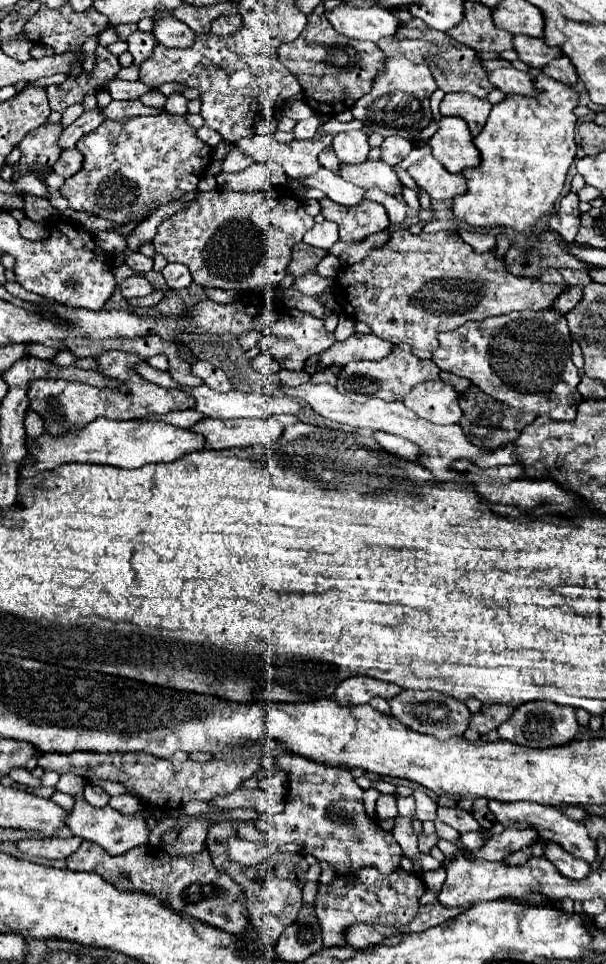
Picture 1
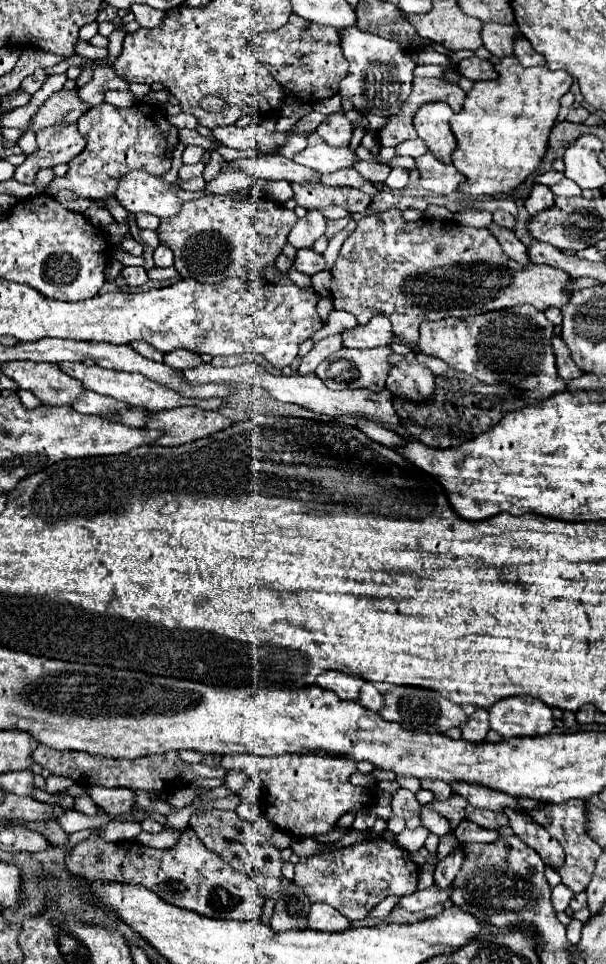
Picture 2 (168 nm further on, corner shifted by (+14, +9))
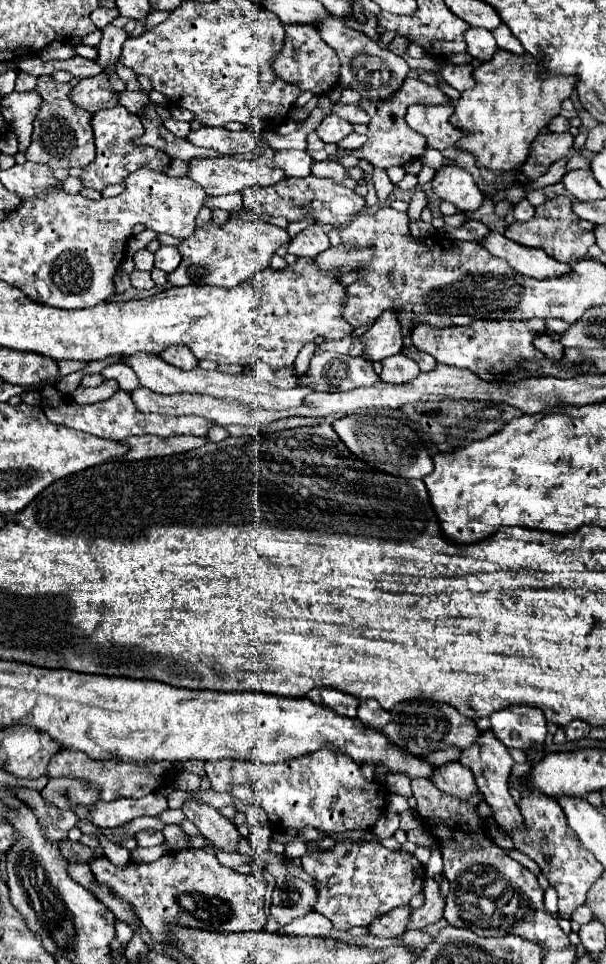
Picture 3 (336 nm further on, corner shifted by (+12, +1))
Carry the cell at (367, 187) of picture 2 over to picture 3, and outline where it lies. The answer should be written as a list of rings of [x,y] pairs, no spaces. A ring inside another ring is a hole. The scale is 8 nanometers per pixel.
[[[328,158],[328,160],[324,160],[324,162],[314,162],[312,164],[312,174],[314,176],[320,176],[320,178],[330,178],[330,180],[334,180],[334,182],[338,182],[338,184],[344,184],[344,186],[348,186],[348,188],[356,188],[356,180],[352,180],[348,174],[346,174],[346,170],[344,170],[344,166],[340,164],[340,162],[336,162],[334,158]]]

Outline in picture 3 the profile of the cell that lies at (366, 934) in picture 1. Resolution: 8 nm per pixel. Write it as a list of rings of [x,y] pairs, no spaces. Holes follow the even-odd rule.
[[[312,912],[306,914],[302,918],[294,918],[290,924],[284,926],[284,934],[290,936],[318,936],[318,938],[326,938],[332,930],[330,920],[326,920],[322,914]]]

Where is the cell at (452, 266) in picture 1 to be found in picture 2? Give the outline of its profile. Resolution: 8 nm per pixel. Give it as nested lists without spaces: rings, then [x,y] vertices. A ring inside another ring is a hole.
[[[392,208],[358,220],[356,230],[342,244],[338,262],[332,268],[330,292],[334,294],[334,308],[354,314],[358,324],[366,324],[372,316],[386,314],[386,318],[392,322],[394,336],[408,344],[416,344],[420,334],[418,328],[424,320],[442,320],[450,316],[466,318],[490,310],[520,306],[526,302],[538,310],[546,310],[548,306],[560,308],[570,298],[566,292],[568,280],[570,276],[558,268],[546,264],[532,264],[526,268],[512,258],[506,258],[490,230],[478,230],[456,222],[450,222],[448,226],[444,222],[426,218],[418,222],[406,222],[400,216],[400,210]]]

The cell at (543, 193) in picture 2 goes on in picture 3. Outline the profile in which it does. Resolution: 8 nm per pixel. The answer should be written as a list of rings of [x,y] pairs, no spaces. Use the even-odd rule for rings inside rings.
[[[522,198],[520,202],[516,202],[514,204],[514,218],[516,220],[528,220],[528,218],[532,218],[532,214],[534,214],[534,206],[526,200],[526,198]]]

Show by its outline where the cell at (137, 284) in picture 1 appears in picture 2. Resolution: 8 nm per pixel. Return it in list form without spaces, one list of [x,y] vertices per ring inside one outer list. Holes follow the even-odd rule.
[[[138,266],[122,268],[122,276],[124,276],[124,280],[128,282],[128,286],[142,286],[142,284],[146,284],[146,280],[148,280],[146,270],[144,270],[144,268],[138,268]]]

